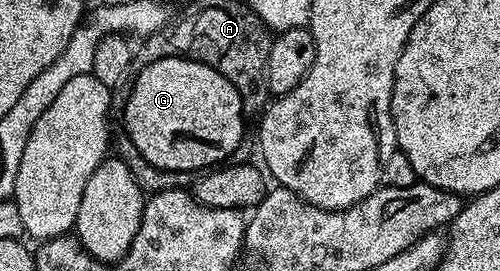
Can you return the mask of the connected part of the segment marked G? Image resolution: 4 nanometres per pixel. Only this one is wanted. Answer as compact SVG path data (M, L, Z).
M165 56L160 62L144 66L133 77L130 84L130 97L124 113L124 130L128 138L140 150L140 154L152 166L169 172L183 174L201 173L213 169L230 156L242 144L242 95L214 68L213 63L192 60L184 56Z

